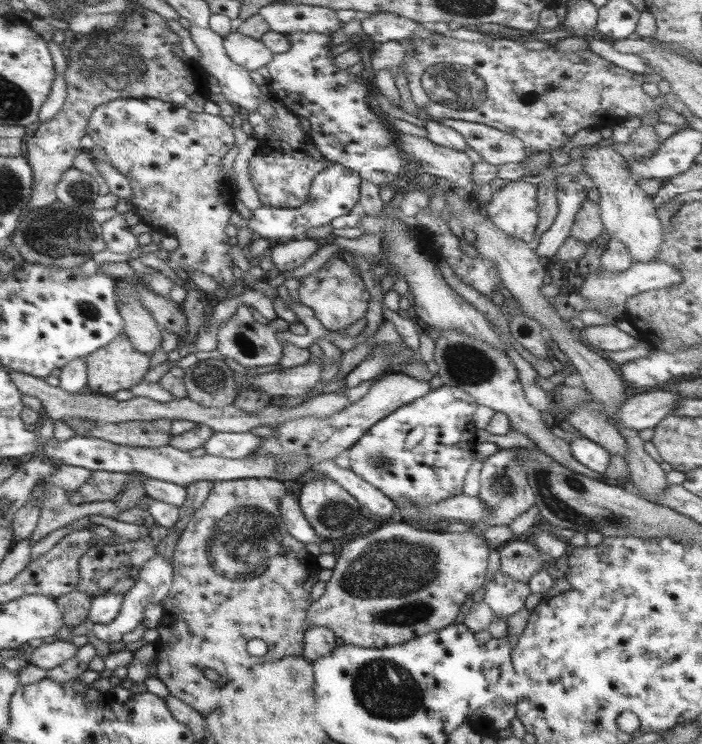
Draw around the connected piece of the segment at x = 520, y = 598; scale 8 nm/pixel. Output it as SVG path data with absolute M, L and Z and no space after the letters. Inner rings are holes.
M497 571L493 579L485 584L482 602L489 606L495 617L505 620L524 607L523 603L529 593L527 583Z

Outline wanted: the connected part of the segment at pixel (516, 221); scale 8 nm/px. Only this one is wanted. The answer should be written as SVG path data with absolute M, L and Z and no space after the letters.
M509 181L506 186L492 194L491 200L480 206L482 214L489 218L490 222L499 228L504 234L513 236L528 245L532 245L536 225L538 222L536 212L536 186L522 181Z

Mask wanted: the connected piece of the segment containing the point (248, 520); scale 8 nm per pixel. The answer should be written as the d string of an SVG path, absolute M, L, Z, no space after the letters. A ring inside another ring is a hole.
M250 478L226 480L223 482L213 481L210 483L207 497L201 506L194 511L193 516L189 518L189 522L182 528L176 540L172 560L170 562L171 568L173 568L170 587L165 594L165 598L160 600L162 615L155 626L159 634L159 637L154 642L156 649L156 656L153 662L156 669L155 678L165 686L169 695L174 696L174 698L177 698L180 702L193 708L202 718L207 717L217 708L218 699L220 698L219 693L221 692L221 688L225 686L225 682L231 682L231 680L237 680L237 678L245 676L251 666L273 662L285 656L302 658L302 641L305 629L308 627L308 625L305 624L305 611L307 611L309 605L311 605L309 601L311 586L318 581L317 573L319 568L316 566L315 556L311 555L305 549L305 545L295 540L285 528L285 523L283 523L283 519L281 519L281 515L279 515L279 509L277 509L277 504L279 504L279 498L281 498L283 490L285 490L285 487L283 487L282 481L278 481L277 479ZM251 639L261 639L265 642L267 645L267 653L264 656L253 657L247 654L247 642ZM206 668L215 670L217 676L219 676L215 682L209 682L209 680L206 680L205 676L203 676L202 671Z

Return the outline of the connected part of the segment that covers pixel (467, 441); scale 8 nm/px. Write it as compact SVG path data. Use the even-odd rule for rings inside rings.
M441 385L436 389L430 389L425 396L421 396L409 404L403 404L394 412L390 412L378 420L358 438L357 443L348 449L349 471L357 474L361 480L365 480L381 491L389 500L395 502L396 516L403 522L405 520L423 522L423 520L433 519L425 514L427 506L461 493L463 476L466 475L473 462L471 453L474 451L476 429L470 425L473 411L477 405L478 403L469 394L465 394L461 388ZM417 426L424 432L421 441L417 442L411 450L405 450L407 433L415 430Z

